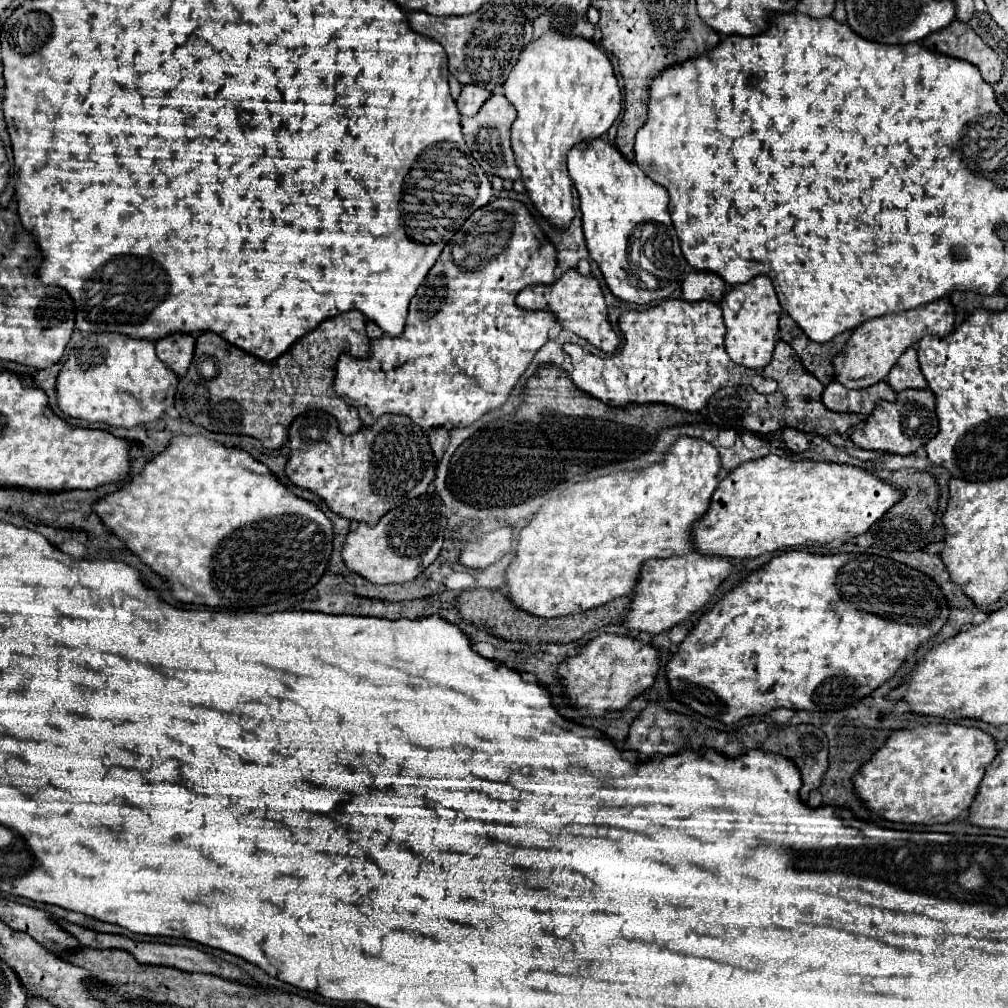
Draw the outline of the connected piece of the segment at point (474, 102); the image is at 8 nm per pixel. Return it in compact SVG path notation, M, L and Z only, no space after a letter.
M464 85L460 97L456 99L456 107L460 111L460 115L472 117L480 111L480 107L484 105L484 101L490 97L492 93L482 87L482 85Z

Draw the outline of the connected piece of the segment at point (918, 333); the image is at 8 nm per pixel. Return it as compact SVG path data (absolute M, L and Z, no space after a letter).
M938 299L924 307L868 319L858 329L854 329L842 353L838 353L832 359L832 365L836 369L836 381L840 381L848 389L866 389L870 385L876 385L886 379L888 371L894 367L898 357L908 347L912 347L926 335L946 337L952 331L952 325L954 325L954 307L950 305L948 299Z

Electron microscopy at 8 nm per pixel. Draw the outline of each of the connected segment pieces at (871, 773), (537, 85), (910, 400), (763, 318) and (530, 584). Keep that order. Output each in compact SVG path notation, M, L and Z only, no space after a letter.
M932 723L932 725L922 725L906 731L896 731L872 755L872 759L858 769L854 777L854 793L868 811L878 813L882 819L892 823L906 823L906 825L950 823L952 819L966 815L966 809L970 807L976 795L980 779L984 777L984 769L992 763L996 753L998 753L996 741L988 733L974 727L952 725L952 723L948 725Z
M548 31L520 53L502 93L518 111L512 125L512 151L526 193L550 225L566 231L574 219L572 179L566 169L568 151L578 143L602 137L622 109L622 93L608 53L594 41Z
M908 389L898 393L894 403L880 401L874 413L866 419L862 431L854 431L850 435L852 443L860 449L874 449L896 455L912 455L916 449L924 447L938 433L938 419L934 411L936 397L930 389Z
M758 275L750 279L744 285L738 285L740 291L744 291L746 299L738 313L730 311L722 305L724 311L724 323L726 323L726 351L732 363L748 367L748 369L764 369L772 361L772 351L776 347L778 339L778 319L782 315L782 309L778 305L778 297L774 291L774 285L770 277Z
M680 437L670 447L662 463L640 471L610 473L592 481L572 483L562 493L546 501L520 529L516 557L506 567L506 597L516 603L516 609L524 609L536 617L552 619L570 613L582 613L616 597L632 595L640 565L644 561L668 559L694 551L690 529L692 523L706 513L710 497L718 485L718 473L720 455L710 443L702 439Z

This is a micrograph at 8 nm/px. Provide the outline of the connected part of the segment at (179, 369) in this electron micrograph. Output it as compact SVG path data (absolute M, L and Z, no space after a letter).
M174 333L170 337L156 341L156 355L158 359L172 369L178 377L186 375L194 353L194 335Z

